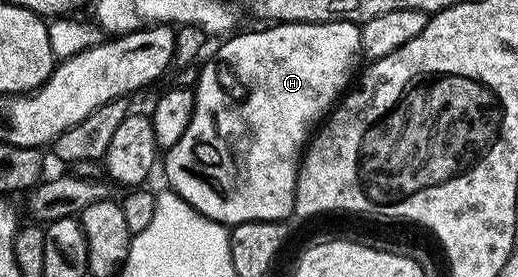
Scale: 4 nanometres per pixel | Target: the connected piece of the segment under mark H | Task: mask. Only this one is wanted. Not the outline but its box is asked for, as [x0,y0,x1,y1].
[162,21,361,227]

